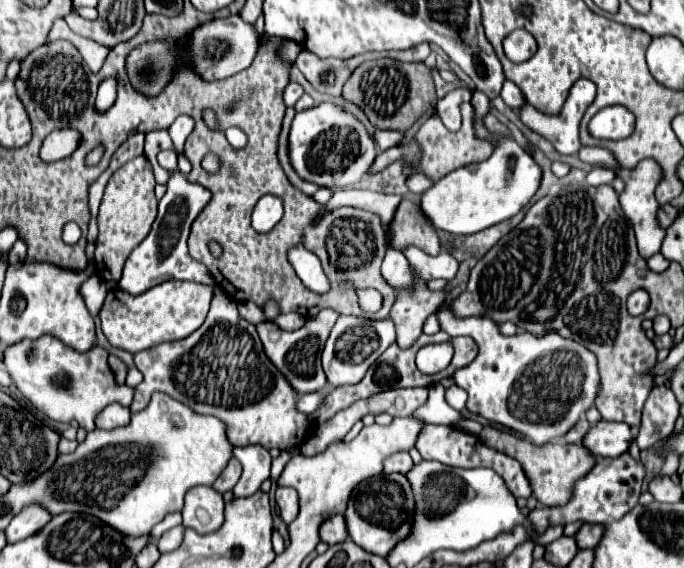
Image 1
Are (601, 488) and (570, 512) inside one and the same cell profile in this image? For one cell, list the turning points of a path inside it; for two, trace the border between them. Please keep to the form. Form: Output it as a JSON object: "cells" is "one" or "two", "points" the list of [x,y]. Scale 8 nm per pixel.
{"cells":"one","points":[[593,485]]}

